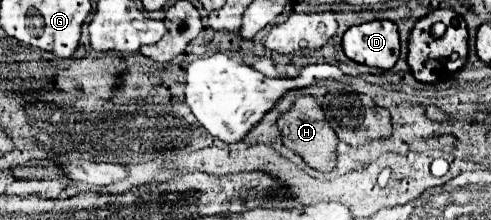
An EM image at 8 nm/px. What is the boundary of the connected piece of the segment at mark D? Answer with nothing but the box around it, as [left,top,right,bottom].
[342,20,400,70]

